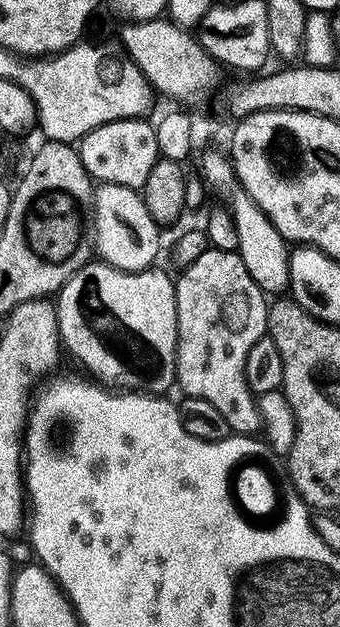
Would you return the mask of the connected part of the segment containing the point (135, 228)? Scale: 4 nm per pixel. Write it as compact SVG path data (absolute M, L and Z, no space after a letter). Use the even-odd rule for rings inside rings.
M100 184L94 192L94 215L90 221L94 229L94 252L103 263L111 268L123 272L141 272L144 268L151 268L157 263L156 256L161 255L159 236L161 229L150 216L141 193L134 188L127 188L121 184Z

